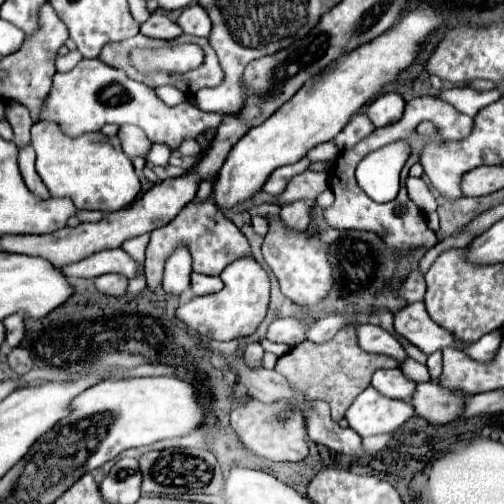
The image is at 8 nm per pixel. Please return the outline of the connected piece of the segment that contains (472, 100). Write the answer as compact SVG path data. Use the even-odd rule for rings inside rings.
M460 86L460 88L452 88L452 90L442 90L438 94L440 100L452 104L458 112L468 114L468 116L476 116L476 112L496 100L502 98L500 90L488 90L488 92L476 92L470 86Z

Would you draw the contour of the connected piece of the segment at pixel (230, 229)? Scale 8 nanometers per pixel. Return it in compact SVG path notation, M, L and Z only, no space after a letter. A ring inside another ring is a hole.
M192 200L190 204L186 204L180 210L180 214L170 224L166 224L150 234L150 244L146 250L148 288L154 290L160 286L160 276L164 274L164 262L176 250L176 240L182 240L182 244L190 250L194 272L202 272L202 274L210 274L210 276L218 276L236 258L252 256L246 236L234 226L232 220L228 220L218 210L218 206L214 206L212 200L204 200L204 202Z

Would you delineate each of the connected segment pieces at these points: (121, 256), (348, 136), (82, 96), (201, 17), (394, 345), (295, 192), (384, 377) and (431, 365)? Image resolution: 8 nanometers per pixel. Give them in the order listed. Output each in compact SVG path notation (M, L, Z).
M114 248L114 250L102 250L102 252L96 252L92 256L88 256L86 260L80 260L80 262L74 262L66 268L62 268L62 272L72 278L72 276L78 276L78 278L96 278L100 274L108 274L108 272L114 272L114 274L122 274L126 278L134 278L138 274L138 262L132 260L122 248Z
M356 114L346 124L346 128L334 138L334 144L338 146L338 150L348 150L354 148L360 140L364 140L372 132L374 132L374 124L370 122L370 118L366 114Z
M82 60L70 72L58 72L54 76L52 90L40 110L40 120L58 122L66 136L80 136L86 132L98 132L104 124L134 124L140 126L148 140L154 144L164 144L170 150L178 150L180 142L186 138L196 138L206 130L216 130L226 114L222 112L202 112L190 102L178 106L166 106L152 88L132 80L126 72L106 66L102 60Z
M198 4L184 8L184 12L178 18L178 26L184 30L184 34L192 34L192 36L208 36L212 30L212 22L206 10L202 10L202 6Z
M360 324L358 330L358 344L362 350L366 352L376 352L376 354L386 354L396 358L398 362L402 362L406 358L404 348L400 346L400 342L388 334L384 328L374 326L374 324Z
M302 172L298 176L294 176L286 190L282 194L276 196L274 204L282 206L282 204L290 204L296 202L298 198L308 198L308 200L316 200L318 194L322 194L324 190L328 190L328 174L326 172Z
M394 368L394 370L376 370L372 376L372 386L388 398L408 400L410 394L414 394L416 384L408 380L400 368Z
M434 352L432 356L428 356L428 364L426 366L430 370L430 380L436 382L440 378L440 374L442 374L442 354Z

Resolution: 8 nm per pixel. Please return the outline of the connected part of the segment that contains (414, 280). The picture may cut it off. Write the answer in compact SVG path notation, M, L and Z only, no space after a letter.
M414 270L414 274L410 274L410 278L398 288L398 292L408 304L412 304L416 300L424 300L424 292L426 292L424 276L418 270Z

